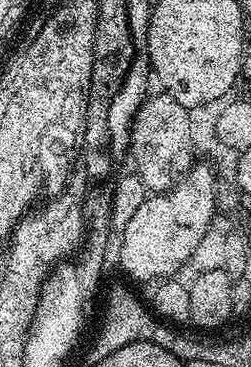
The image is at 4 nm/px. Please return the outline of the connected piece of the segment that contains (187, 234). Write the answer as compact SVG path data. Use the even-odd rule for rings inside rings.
M196 162L170 191L148 194L118 240L119 264L131 279L162 281L180 274L191 254L203 243L217 216L215 171L207 163Z

